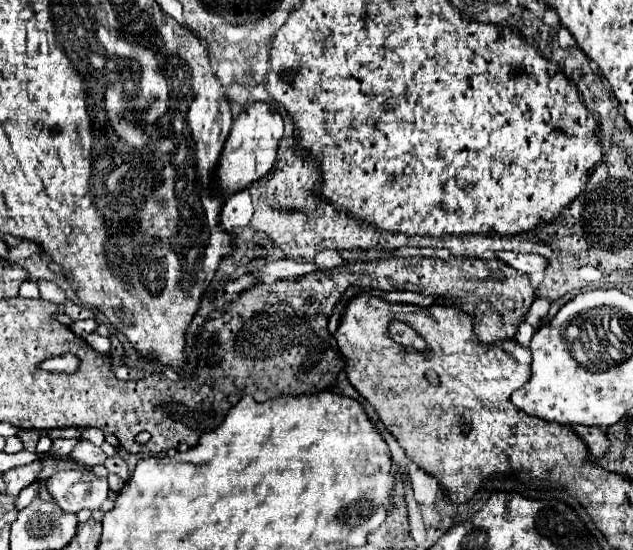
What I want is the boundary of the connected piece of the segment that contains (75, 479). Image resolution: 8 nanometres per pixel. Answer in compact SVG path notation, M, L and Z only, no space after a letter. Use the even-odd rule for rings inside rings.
M59 469L53 477L47 481L47 491L53 495L55 503L69 513L77 513L81 509L99 509L101 503L109 495L109 485L105 477L97 477L89 469Z

